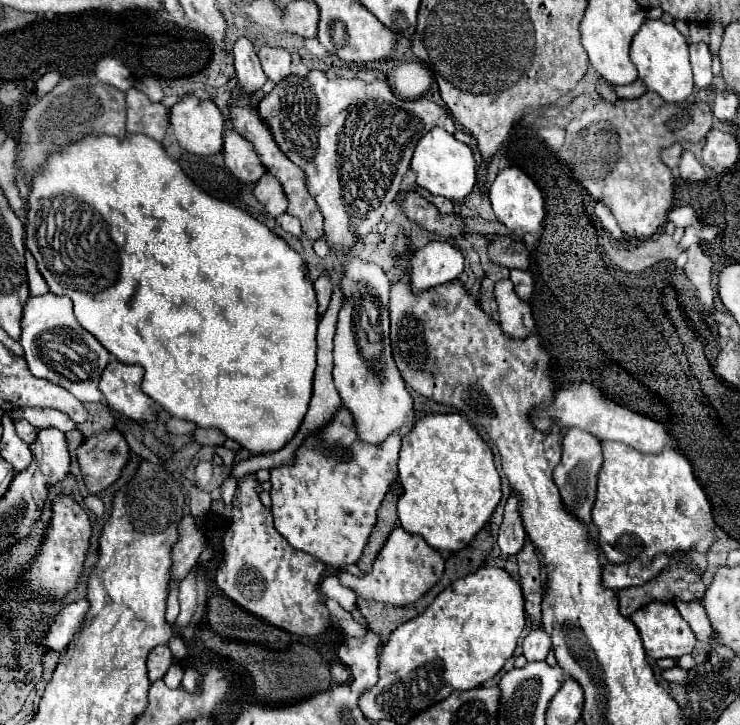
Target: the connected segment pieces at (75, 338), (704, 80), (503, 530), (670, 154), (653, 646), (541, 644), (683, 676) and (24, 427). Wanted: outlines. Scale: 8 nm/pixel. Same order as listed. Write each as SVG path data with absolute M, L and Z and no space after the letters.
M55 293L29 297L23 319L21 319L21 327L23 327L21 345L25 351L27 365L35 377L47 379L67 389L71 395L75 395L83 403L103 401L97 385L111 355L89 331L85 331L79 325L69 297L59 297Z
M689 43L689 53L691 53L691 67L693 67L693 75L695 75L695 85L699 89L707 89L713 81L709 49L705 43Z
M511 493L507 505L505 505L505 519L499 527L499 537L497 537L497 543L501 547L501 553L503 557L505 555L515 555L523 549L525 545L525 529L523 529L523 523L519 519L519 511L517 511L517 497Z
M675 143L675 145L671 145L671 147L665 147L665 149L661 151L663 163L665 163L667 167L677 167L677 165L679 165L681 151L683 151L683 147L681 147L679 143Z
M651 601L649 605L645 605L637 613L633 613L629 619L637 625L649 659L663 659L663 657L679 659L679 657L691 653L695 647L695 635L693 635L689 623L679 615L677 607L671 601Z
M533 629L523 639L523 655L527 661L545 661L551 651L551 637L543 629Z
M675 667L675 669L667 669L667 671L663 671L663 673L661 673L661 677L663 677L665 681L673 681L673 683L681 683L681 681L687 681L689 673L687 673L687 669L681 669L681 667Z
M17 421L15 423L17 435L25 441L25 443L33 443L33 439L37 437L37 429L33 425L29 425L29 421Z

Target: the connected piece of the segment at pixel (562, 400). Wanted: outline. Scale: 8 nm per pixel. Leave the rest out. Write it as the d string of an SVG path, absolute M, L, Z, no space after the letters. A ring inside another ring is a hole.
M575 383L569 387L567 385L557 387L557 397L555 397L553 405L549 409L533 411L533 421L535 421L537 429L541 429L541 431L549 431L549 425L553 421L559 421L561 427L575 425L575 427L581 427L581 429L593 433L601 441L605 441L605 439L623 441L641 453L653 453L653 455L661 453L669 439L669 435L661 423L609 401L607 397L603 397L599 387L591 385L591 383Z

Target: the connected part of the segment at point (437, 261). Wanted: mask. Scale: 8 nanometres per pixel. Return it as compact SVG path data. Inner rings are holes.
M431 241L411 257L413 291L423 291L457 279L463 271L463 255L445 241Z

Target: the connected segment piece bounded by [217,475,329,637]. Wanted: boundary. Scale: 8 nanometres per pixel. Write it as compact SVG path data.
M249 475L241 479L235 491L231 525L223 535L223 561L217 569L217 585L243 609L279 629L295 635L319 635L329 625L327 607L317 591L325 565L313 555L297 551L277 533L271 509L259 501L257 485L257 479Z

